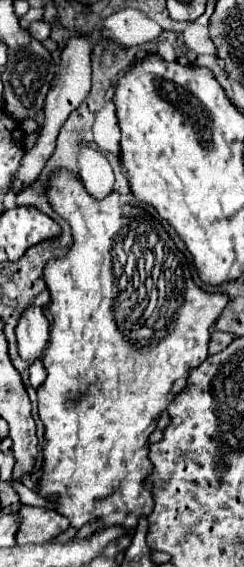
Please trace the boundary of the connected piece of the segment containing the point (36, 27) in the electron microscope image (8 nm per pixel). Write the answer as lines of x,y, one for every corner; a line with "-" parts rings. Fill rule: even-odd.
45,20
31,22
31,26
29,26
29,34
31,34
33,38
37,38
37,40
45,42
45,40
49,38
49,34
51,34
51,24
49,24
49,22
45,22

